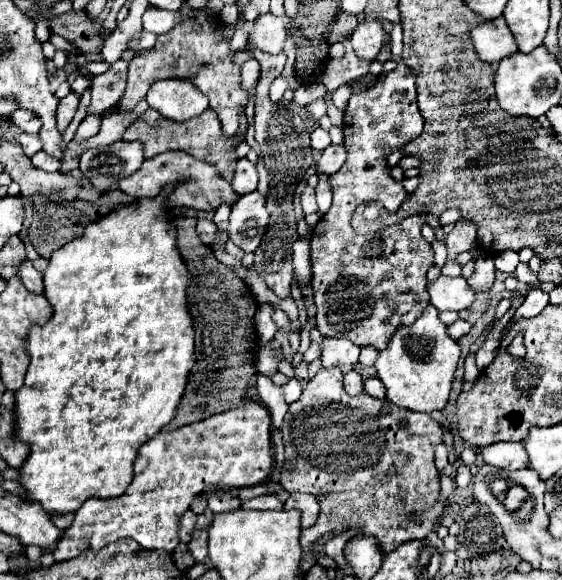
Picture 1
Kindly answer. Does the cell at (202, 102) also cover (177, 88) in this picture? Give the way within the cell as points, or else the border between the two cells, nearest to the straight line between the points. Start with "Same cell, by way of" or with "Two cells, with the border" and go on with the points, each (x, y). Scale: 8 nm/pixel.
Same cell, by way of (190, 90)

